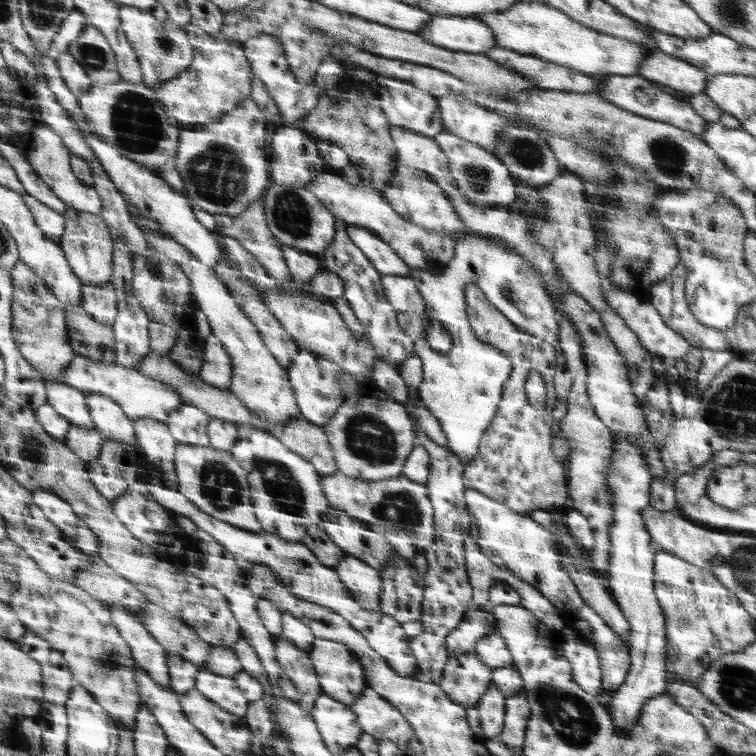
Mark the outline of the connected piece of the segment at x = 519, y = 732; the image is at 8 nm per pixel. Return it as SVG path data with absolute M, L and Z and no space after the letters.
M524 691L506 699L507 713L506 724L500 732L500 737L506 746L522 753L523 744L526 742L528 720L532 710Z

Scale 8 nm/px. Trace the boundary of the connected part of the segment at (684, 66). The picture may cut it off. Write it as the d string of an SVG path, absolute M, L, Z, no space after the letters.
M654 49L639 64L638 75L657 85L670 86L691 95L702 94L711 74L688 61Z

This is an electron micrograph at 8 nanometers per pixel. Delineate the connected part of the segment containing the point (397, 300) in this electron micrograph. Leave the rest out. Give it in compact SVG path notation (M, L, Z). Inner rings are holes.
M382 275L383 286L387 301L398 312L411 311L424 315L425 301L416 287L413 277Z

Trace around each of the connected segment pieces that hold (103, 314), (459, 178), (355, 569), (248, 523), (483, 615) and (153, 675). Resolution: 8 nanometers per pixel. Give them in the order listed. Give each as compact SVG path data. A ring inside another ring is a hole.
M110 283L106 285L84 284L79 306L97 321L112 325L118 315L115 288Z
M442 131L436 135L436 144L449 160L448 170L455 180L456 188L459 188L468 200L476 200L480 208L488 208L496 204L510 204L516 200L516 190L514 190L516 184L510 178L510 172L506 170L503 162L494 158L490 152L486 152L486 148L448 131Z
M346 554L344 560L336 566L336 572L340 574L356 602L364 608L379 610L383 586L382 572L358 558Z
M178 443L175 448L175 472L178 476L177 490L190 502L193 502L206 514L218 518L228 524L236 524L238 528L248 528L252 532L263 530L254 512L250 485L246 471L231 456L230 451L217 448L194 446Z
M470 607L462 622L446 637L447 657L456 658L474 652L479 639L491 631L496 631L491 610Z
M108 606L120 634L131 648L132 658L148 673L150 679L164 687L169 687L166 668L166 651L146 630L142 622L135 620L134 614L122 606Z

